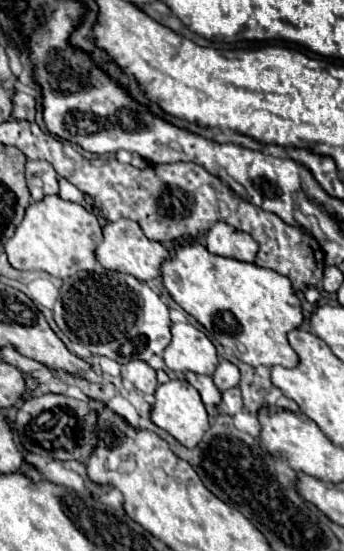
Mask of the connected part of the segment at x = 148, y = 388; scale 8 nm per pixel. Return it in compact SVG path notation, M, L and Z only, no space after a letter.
M131 361L127 365L121 365L121 375L123 379L131 381L141 393L155 393L157 389L157 373L145 361Z

